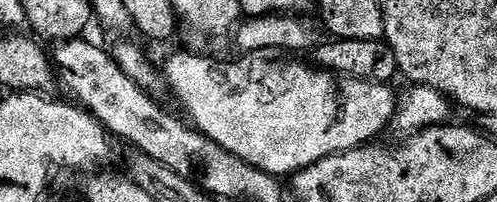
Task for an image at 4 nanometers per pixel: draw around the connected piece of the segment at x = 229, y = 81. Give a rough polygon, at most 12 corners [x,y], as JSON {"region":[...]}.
{"region":[[278,50],[164,68],[183,115],[277,178],[365,147],[388,84]]}

